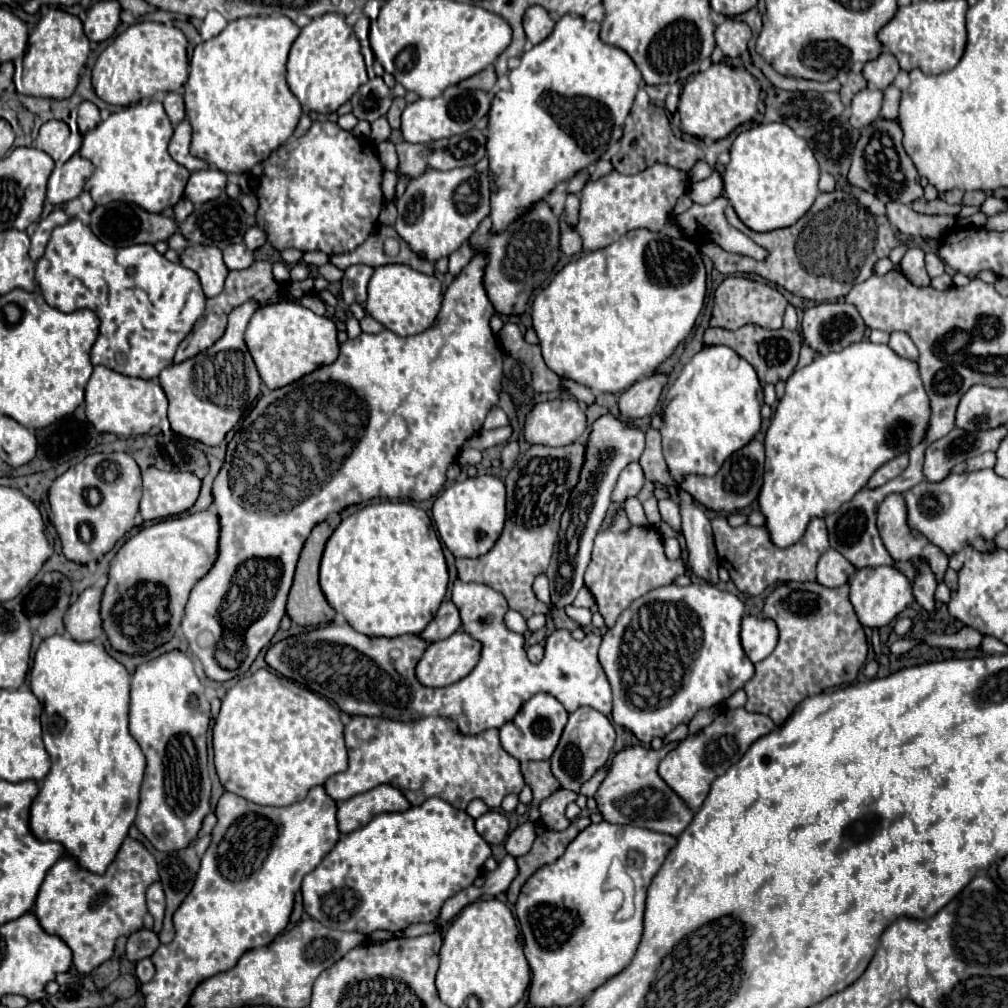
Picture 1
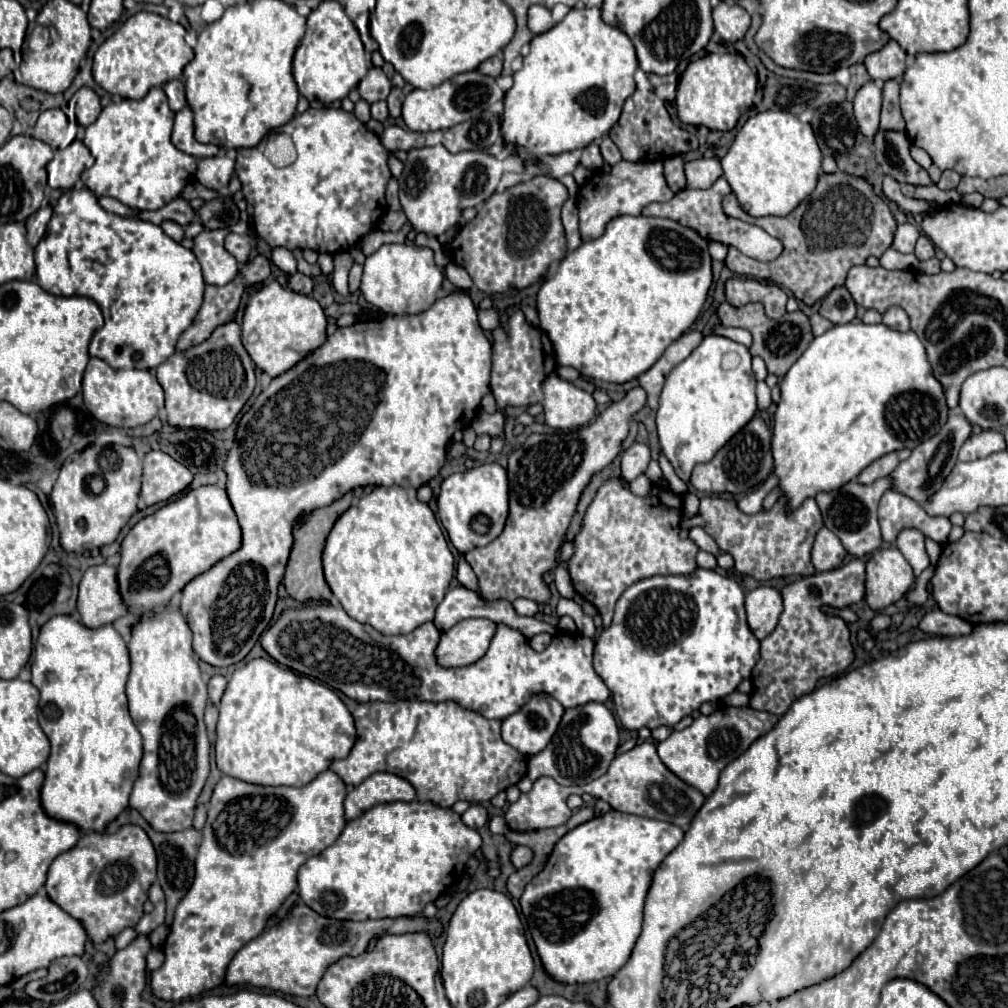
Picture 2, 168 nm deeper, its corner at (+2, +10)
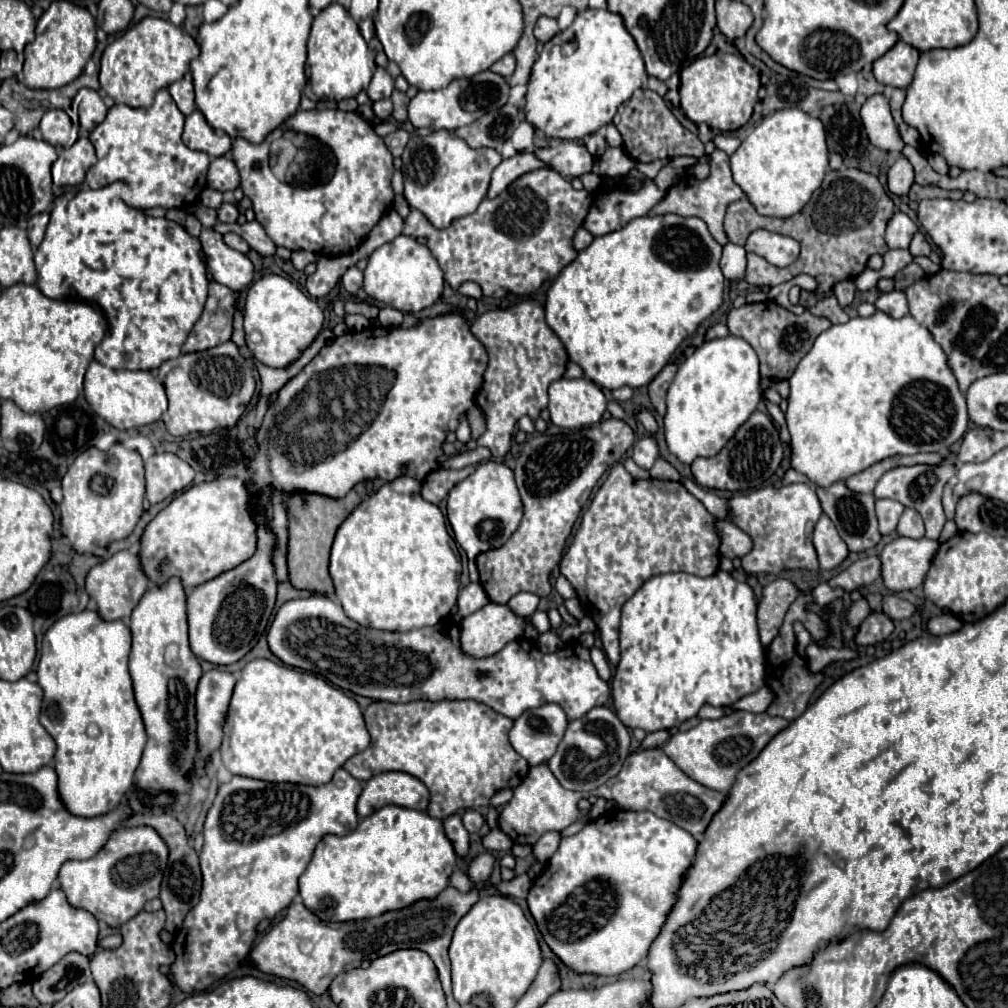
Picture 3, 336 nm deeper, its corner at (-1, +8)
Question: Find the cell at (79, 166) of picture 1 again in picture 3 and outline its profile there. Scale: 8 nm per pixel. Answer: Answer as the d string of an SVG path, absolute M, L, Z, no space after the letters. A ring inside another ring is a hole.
M79 138L73 146L59 150L59 158L53 164L53 184L79 186L95 162L97 158L93 144L87 138Z

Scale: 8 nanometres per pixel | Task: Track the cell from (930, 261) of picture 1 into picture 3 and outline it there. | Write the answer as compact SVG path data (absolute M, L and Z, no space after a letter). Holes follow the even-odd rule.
M917 232L917 234L913 236L911 246L909 246L909 252L911 252L913 256L929 256L929 254L931 254L931 246L929 246L929 242L925 240L925 236L923 236L921 232Z

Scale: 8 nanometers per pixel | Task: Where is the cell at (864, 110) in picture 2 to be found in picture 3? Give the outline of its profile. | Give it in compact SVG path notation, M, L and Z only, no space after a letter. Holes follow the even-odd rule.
M873 94L861 106L861 120L869 142L887 152L899 152L903 142L889 112L889 100L883 94Z

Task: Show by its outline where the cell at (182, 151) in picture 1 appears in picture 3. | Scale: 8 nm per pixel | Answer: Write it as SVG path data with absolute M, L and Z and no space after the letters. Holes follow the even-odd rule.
M195 110L185 118L185 130L183 130L183 142L191 150L199 150L209 154L211 158L223 156L231 148L231 138L223 132L215 132L207 126L203 114Z

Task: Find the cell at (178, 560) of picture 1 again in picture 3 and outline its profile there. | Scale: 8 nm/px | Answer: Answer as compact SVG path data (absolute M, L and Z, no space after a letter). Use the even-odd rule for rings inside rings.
M239 478L195 484L175 496L143 530L139 548L143 574L157 586L177 576L185 588L195 588L251 558L257 542L257 526L253 514L247 510L247 502L247 486Z

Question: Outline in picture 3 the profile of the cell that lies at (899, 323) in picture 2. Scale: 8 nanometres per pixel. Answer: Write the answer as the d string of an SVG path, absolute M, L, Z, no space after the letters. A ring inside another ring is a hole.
M893 290L889 294L881 294L875 302L877 310L893 316L893 318L903 318L909 314L909 308L907 308L907 298L903 292L899 290Z

